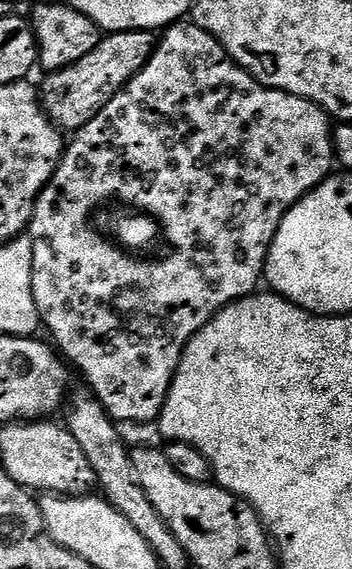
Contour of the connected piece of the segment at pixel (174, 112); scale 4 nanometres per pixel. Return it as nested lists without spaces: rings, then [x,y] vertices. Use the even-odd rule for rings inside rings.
[[[178,21],[164,28],[145,68],[87,126],[68,140],[61,164],[37,198],[33,219],[29,223],[27,237],[33,246],[33,296],[40,322],[53,334],[52,342],[56,350],[74,368],[77,366],[81,370],[82,377],[89,382],[86,383],[88,390],[96,395],[97,400],[105,406],[105,412],[118,424],[160,420],[161,410],[177,375],[185,346],[213,320],[214,315],[218,315],[227,305],[246,299],[260,288],[257,286],[262,286],[265,258],[269,255],[269,246],[283,217],[308,191],[314,191],[324,179],[334,174],[333,129],[330,116],[326,115],[319,104],[286,91],[264,87],[222,49],[215,37],[211,37],[192,21]],[[116,199],[126,203],[129,206],[126,208],[136,209],[157,220],[163,239],[169,242],[170,247],[170,251],[162,259],[138,257],[112,238],[109,240],[101,236],[100,229],[93,224],[93,214]]]

